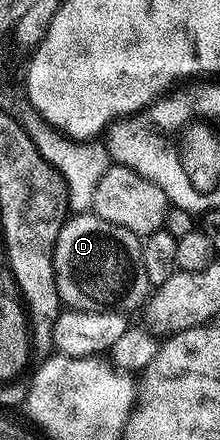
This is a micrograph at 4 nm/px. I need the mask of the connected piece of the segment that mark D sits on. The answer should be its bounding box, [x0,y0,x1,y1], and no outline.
[52,213,150,311]

